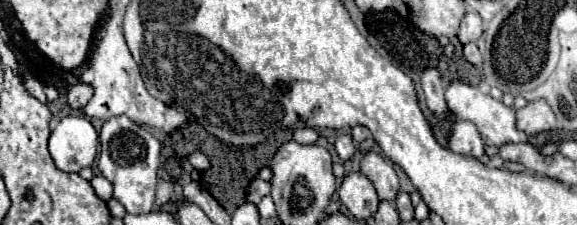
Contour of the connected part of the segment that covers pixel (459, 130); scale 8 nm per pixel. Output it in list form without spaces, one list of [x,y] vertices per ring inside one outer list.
[[[455,121],[451,127],[451,135],[449,135],[449,147],[455,153],[461,155],[471,155],[475,159],[481,159],[483,151],[483,139],[477,131],[477,127],[471,121]]]

